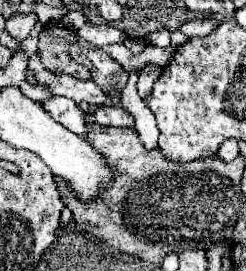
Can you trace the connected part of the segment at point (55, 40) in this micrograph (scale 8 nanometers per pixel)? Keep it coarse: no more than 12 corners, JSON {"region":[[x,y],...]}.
{"region":[[46,26],[38,52],[52,72],[91,79],[68,44],[86,44],[74,30]]}

